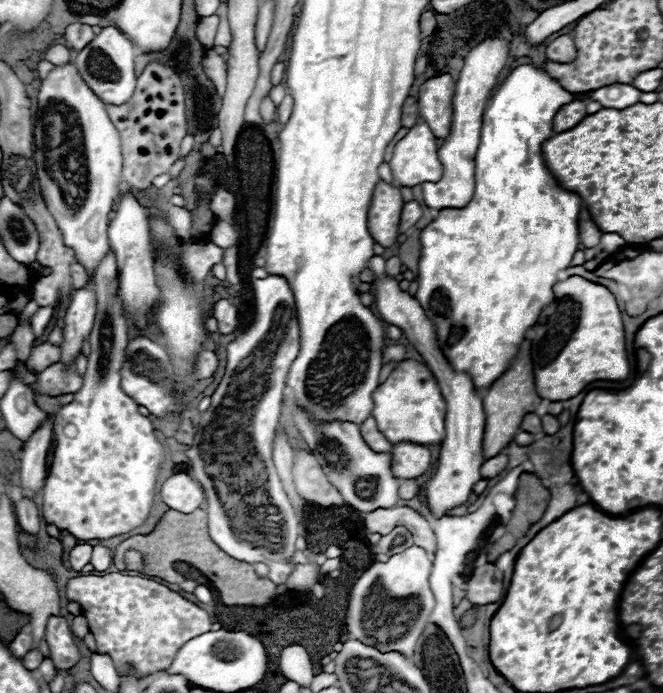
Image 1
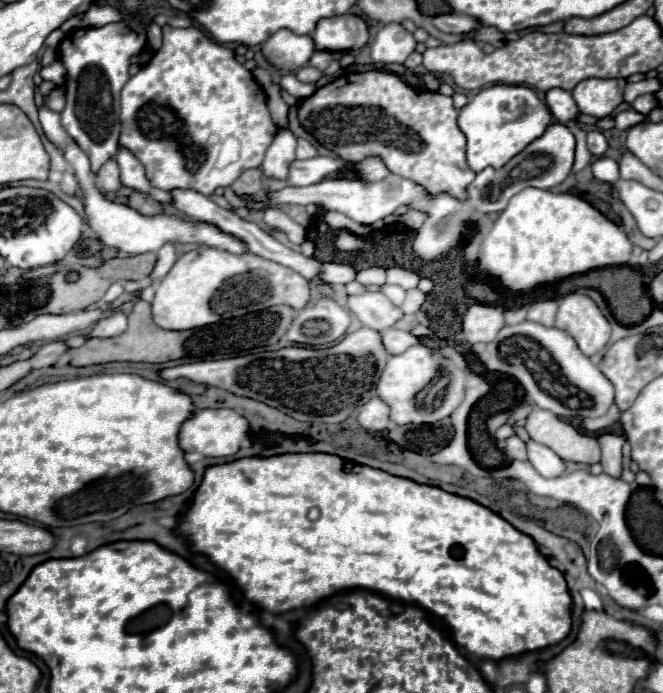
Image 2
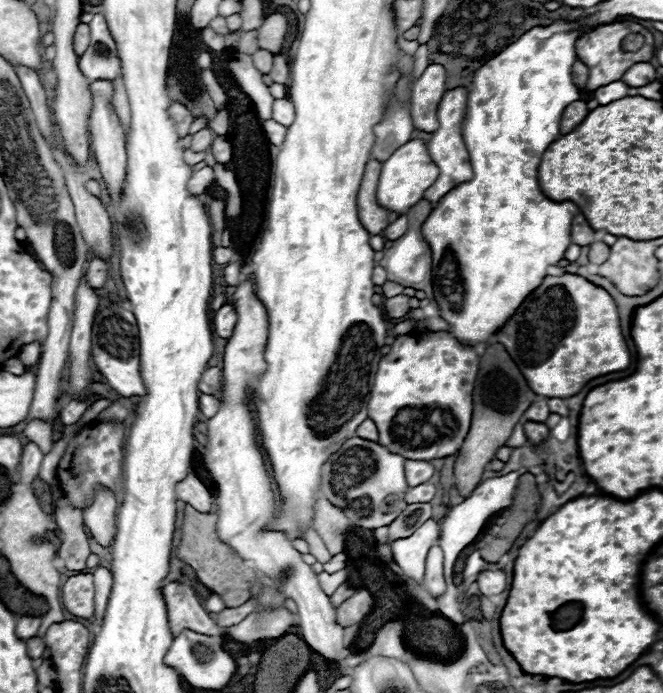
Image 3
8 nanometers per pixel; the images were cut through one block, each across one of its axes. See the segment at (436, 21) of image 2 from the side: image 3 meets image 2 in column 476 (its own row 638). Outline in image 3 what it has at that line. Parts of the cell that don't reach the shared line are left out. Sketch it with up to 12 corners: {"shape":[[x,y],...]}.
{"shape":[[20,616],[16,636],[28,640],[36,636],[40,618]]}

